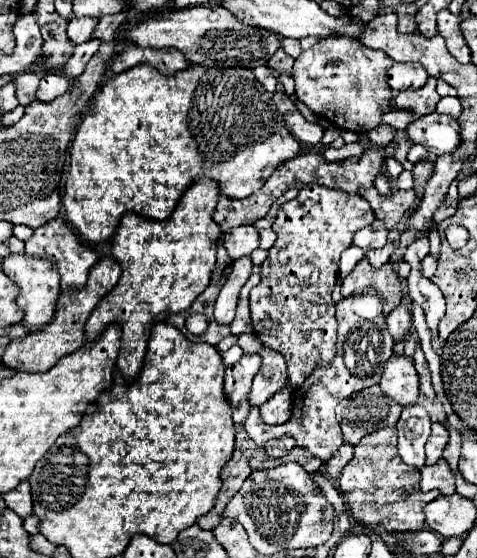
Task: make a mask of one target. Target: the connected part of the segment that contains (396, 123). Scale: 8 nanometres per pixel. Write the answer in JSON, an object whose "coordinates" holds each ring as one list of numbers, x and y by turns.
{"coordinates":[[392,110,392,112,388,112,388,114,384,114,384,122,386,124,390,124,390,126,394,126,394,128,398,128,398,130,404,130,404,128,408,128,408,124,410,122,414,122,416,118,412,118,412,114,410,112,404,112,404,110]]}

